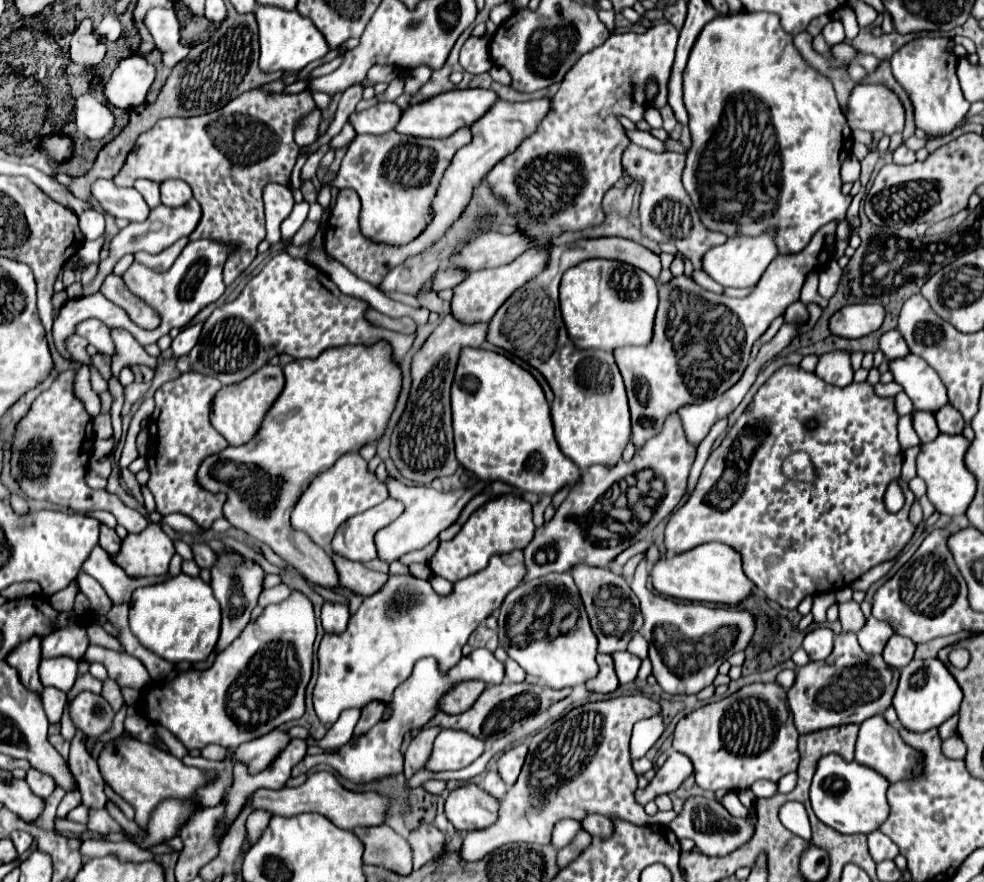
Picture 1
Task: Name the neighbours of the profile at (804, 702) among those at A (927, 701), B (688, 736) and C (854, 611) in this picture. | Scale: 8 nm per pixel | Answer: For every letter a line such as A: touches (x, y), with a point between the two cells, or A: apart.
A: touches (896, 688)
B: touches (791, 713)
C: touches (848, 631)

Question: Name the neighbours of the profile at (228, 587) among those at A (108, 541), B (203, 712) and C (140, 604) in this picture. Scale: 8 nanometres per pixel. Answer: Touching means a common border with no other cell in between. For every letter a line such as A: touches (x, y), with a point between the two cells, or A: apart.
A: apart
B: touches (234, 640)
C: touches (220, 611)

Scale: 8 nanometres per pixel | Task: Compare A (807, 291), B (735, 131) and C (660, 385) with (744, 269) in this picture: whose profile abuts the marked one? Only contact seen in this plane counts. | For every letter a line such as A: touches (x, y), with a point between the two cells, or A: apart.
A: apart
B: touches (760, 234)
C: touches (764, 270)

